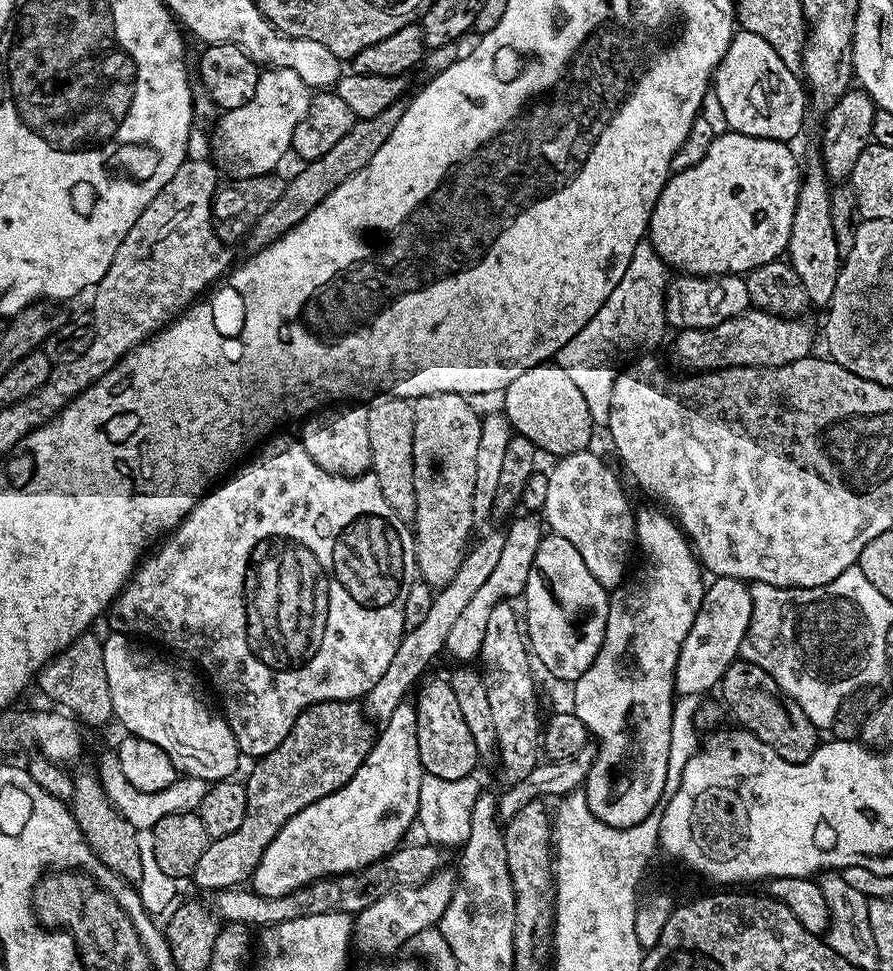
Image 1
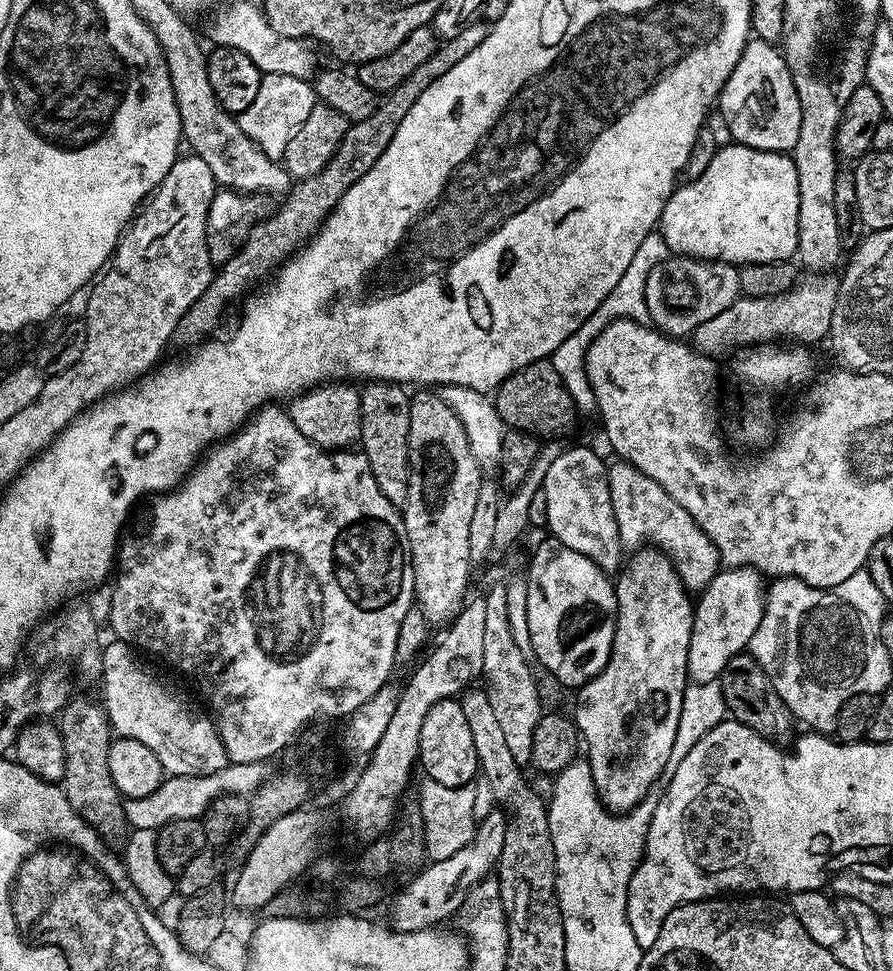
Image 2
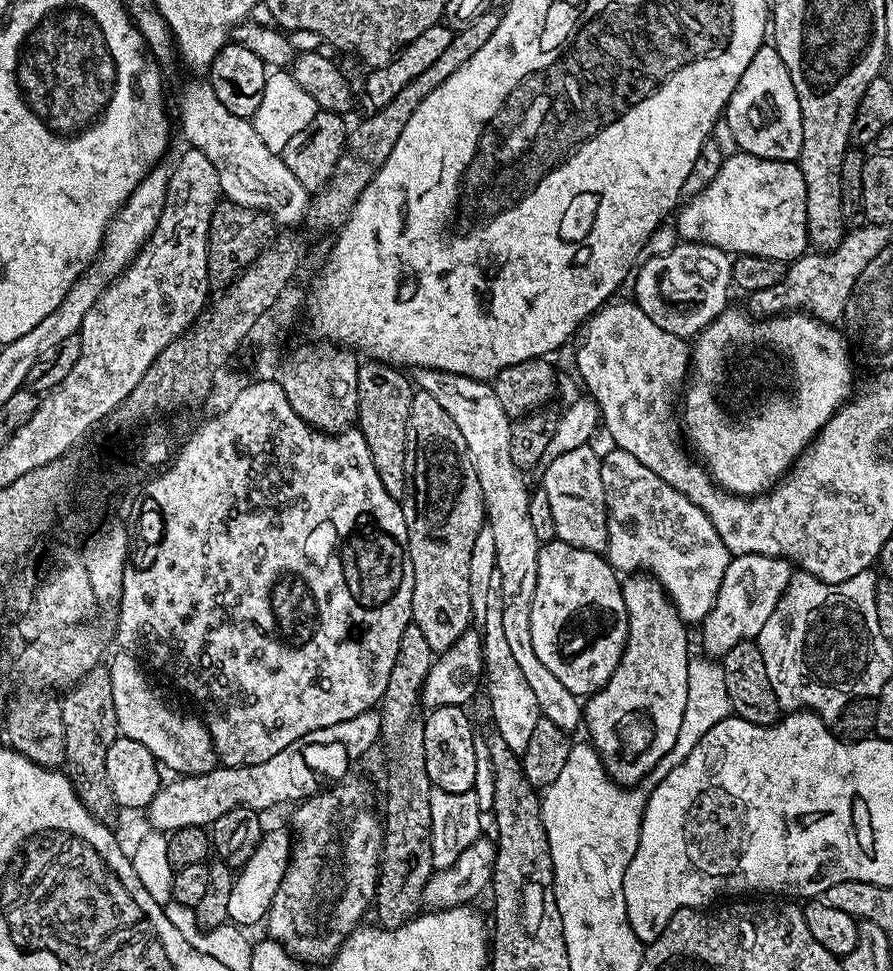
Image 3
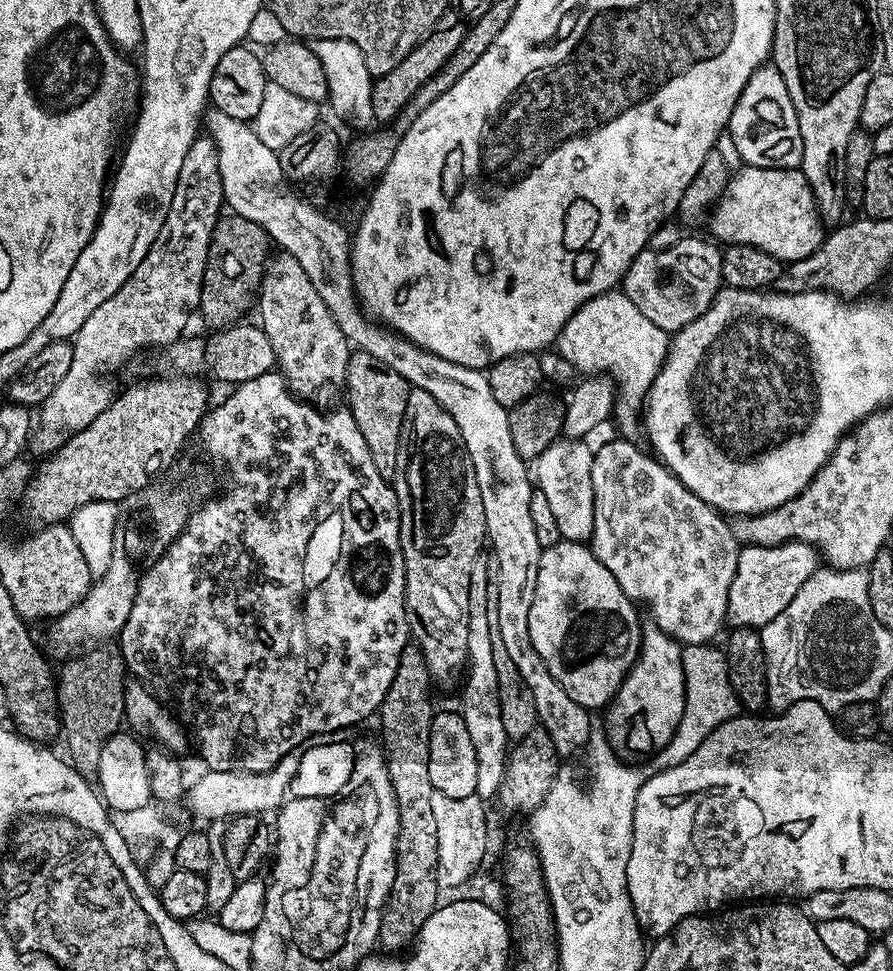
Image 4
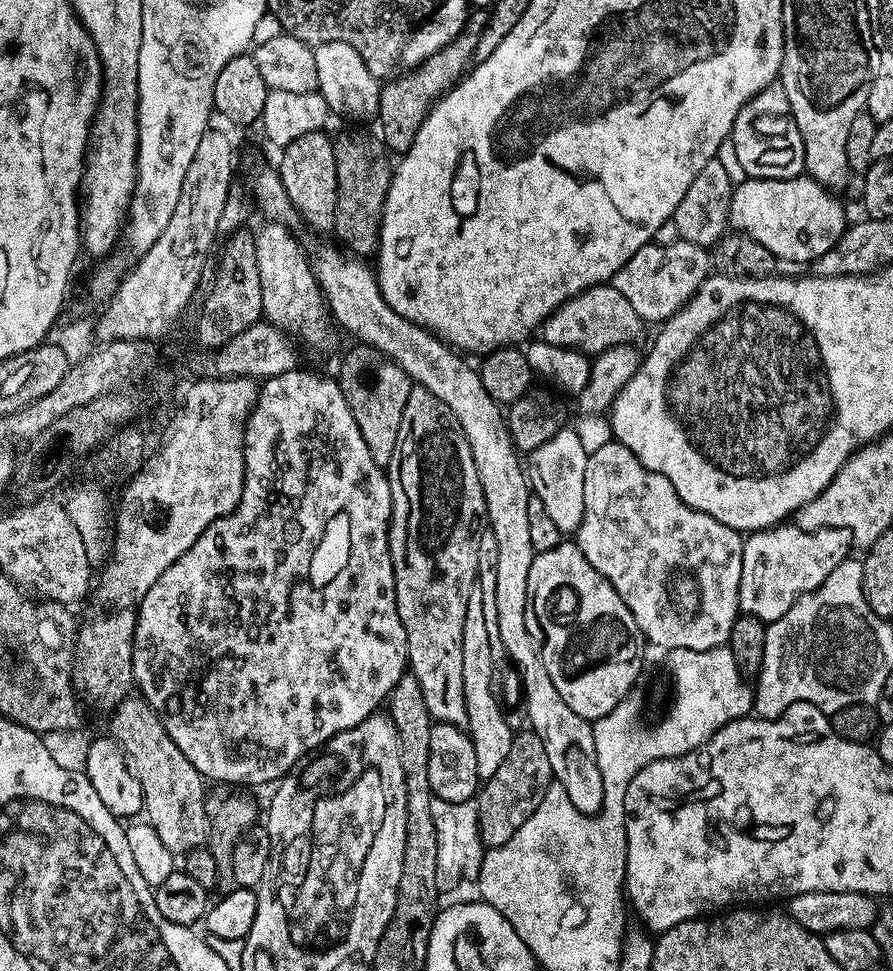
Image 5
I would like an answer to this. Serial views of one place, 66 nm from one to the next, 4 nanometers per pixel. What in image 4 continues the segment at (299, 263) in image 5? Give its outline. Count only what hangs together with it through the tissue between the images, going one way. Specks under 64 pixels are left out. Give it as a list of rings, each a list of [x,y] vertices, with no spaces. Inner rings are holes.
[[[281,251],[277,255],[273,255],[267,261],[264,277],[260,283],[258,291],[260,319],[258,319],[258,324],[264,329],[270,340],[270,345],[276,355],[278,371],[283,376],[285,384],[288,385],[289,392],[313,406],[331,405],[333,403],[331,400],[339,392],[341,395],[344,388],[344,379],[348,373],[348,360],[352,356],[353,349],[342,334],[342,330],[338,330],[338,322],[334,322],[326,302],[322,302],[322,298],[318,298],[318,290],[314,290],[314,282],[310,282],[310,278],[306,278],[306,273],[299,266],[297,259],[286,251]]]

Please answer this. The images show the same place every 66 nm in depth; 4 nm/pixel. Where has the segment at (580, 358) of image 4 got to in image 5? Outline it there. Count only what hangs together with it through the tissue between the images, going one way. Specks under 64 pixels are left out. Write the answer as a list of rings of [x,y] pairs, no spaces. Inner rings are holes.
[[[611,283],[595,284],[585,292],[569,296],[554,314],[540,325],[538,336],[543,343],[556,344],[559,348],[575,348],[585,354],[599,354],[606,348],[624,346],[640,332],[642,321],[634,306],[622,298],[622,294]]]

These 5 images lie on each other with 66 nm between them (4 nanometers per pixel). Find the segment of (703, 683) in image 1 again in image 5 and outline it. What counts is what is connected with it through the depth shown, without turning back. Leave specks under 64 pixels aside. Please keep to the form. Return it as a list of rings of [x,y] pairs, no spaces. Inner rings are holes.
[[[795,523],[751,533],[742,550],[742,582],[738,586],[741,613],[765,622],[782,618],[799,596],[812,592],[843,560],[849,559],[852,536],[844,528],[819,528],[807,532]]]

